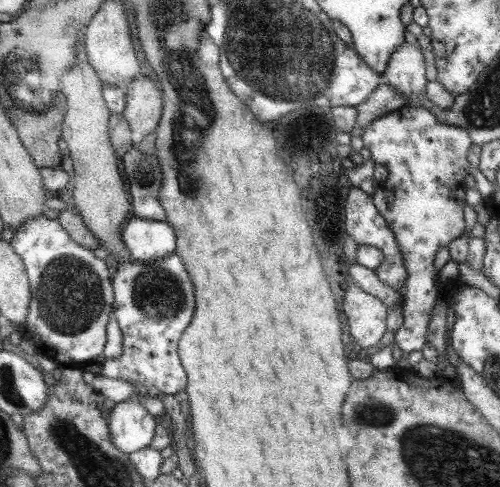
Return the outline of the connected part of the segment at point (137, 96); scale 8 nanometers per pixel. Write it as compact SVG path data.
M141 77L130 81L126 89L126 106L123 112L125 120L128 122L133 132L140 132L143 136L154 132L161 124L163 100L161 100L161 90L149 78Z

